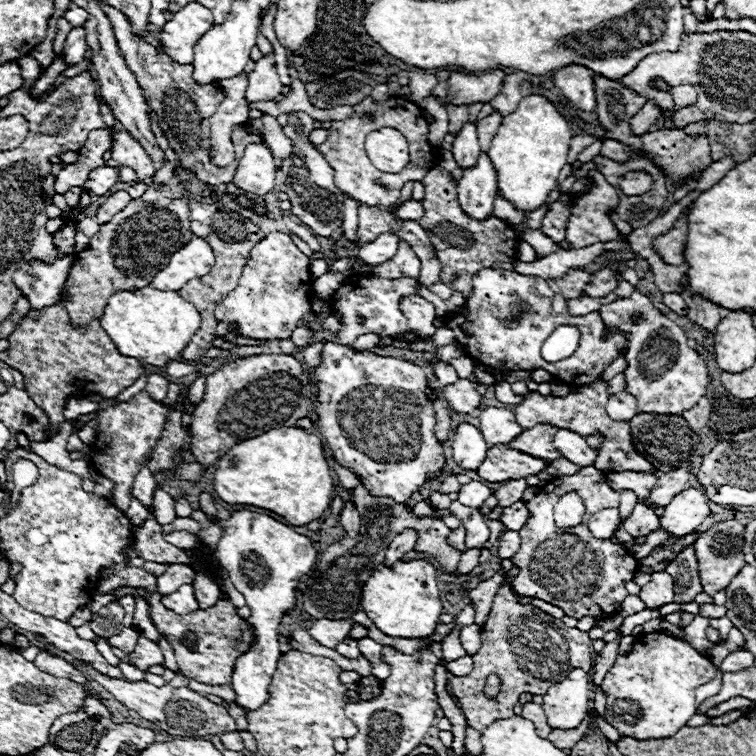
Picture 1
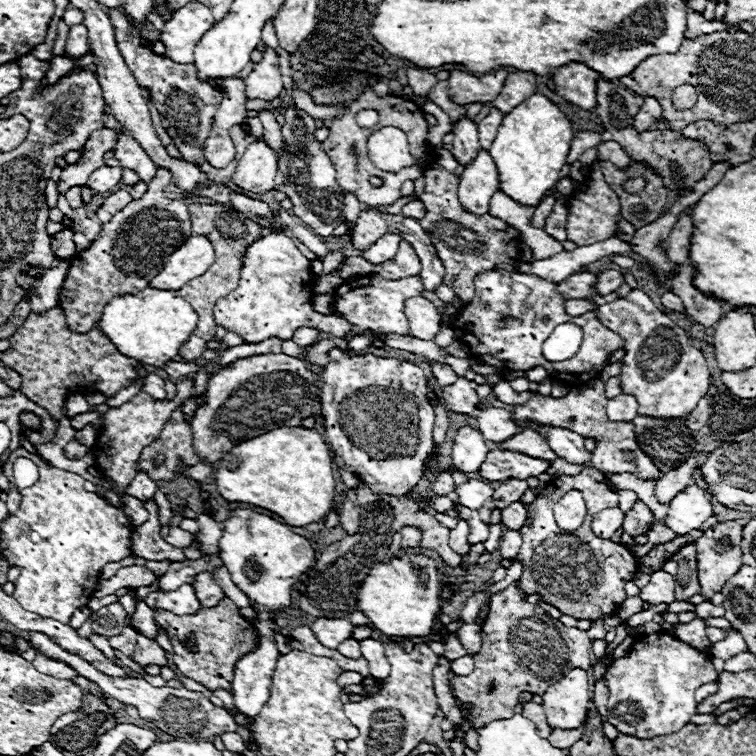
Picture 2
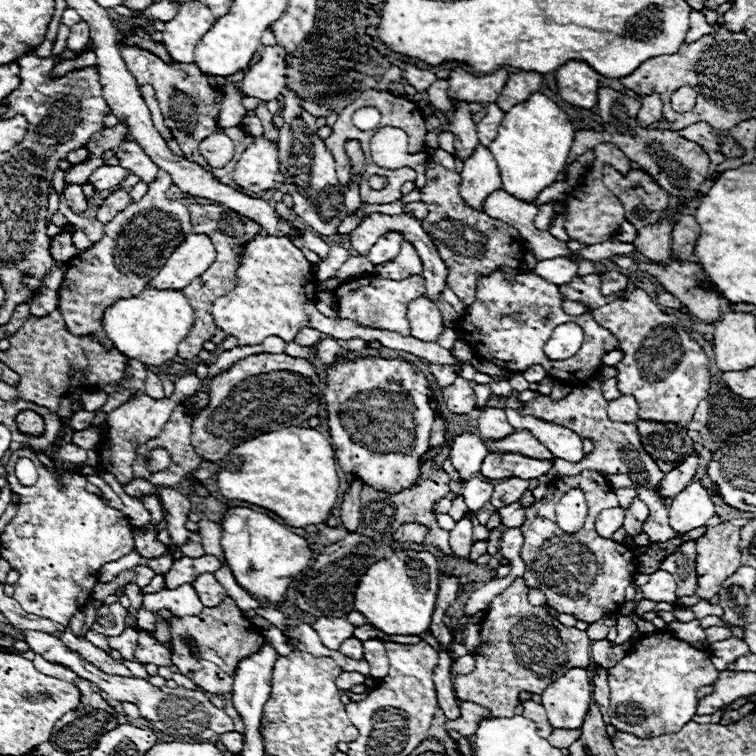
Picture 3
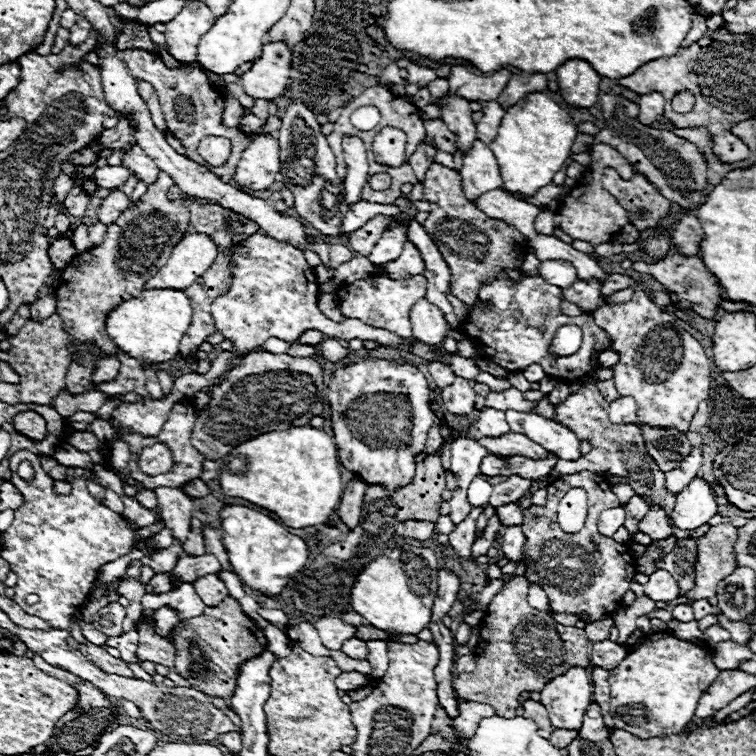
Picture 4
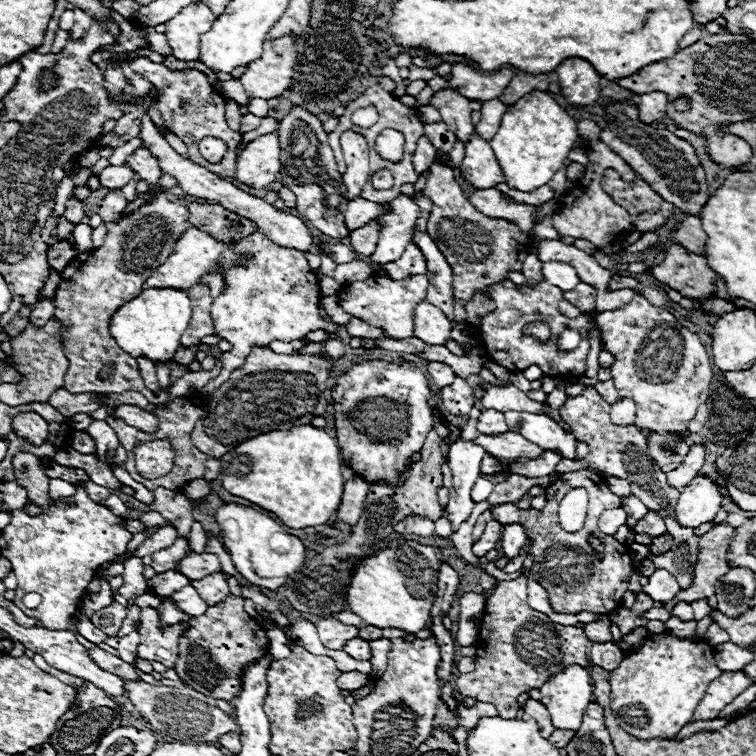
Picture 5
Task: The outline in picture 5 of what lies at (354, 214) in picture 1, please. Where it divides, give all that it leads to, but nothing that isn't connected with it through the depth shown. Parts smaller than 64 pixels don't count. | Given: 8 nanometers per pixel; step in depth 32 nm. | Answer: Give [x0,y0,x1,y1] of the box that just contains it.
[342,132,368,200]

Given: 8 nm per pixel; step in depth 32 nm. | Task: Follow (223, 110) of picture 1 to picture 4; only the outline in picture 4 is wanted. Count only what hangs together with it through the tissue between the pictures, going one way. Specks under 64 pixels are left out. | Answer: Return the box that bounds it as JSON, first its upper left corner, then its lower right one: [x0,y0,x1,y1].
[222,94,244,126]

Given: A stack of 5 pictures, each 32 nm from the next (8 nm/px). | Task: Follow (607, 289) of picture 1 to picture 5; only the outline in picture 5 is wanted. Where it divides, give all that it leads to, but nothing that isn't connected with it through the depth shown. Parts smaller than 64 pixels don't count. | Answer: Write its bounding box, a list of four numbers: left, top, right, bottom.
[608,274,638,290]

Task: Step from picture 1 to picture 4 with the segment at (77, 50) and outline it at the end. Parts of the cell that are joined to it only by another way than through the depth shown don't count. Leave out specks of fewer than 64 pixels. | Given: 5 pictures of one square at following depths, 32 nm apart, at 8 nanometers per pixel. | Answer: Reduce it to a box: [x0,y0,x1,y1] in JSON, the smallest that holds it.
[68,16,90,46]

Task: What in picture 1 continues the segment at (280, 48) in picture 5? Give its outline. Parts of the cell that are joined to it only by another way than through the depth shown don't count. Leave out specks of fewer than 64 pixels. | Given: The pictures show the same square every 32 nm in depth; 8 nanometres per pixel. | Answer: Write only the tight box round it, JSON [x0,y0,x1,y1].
[246,56,282,102]

